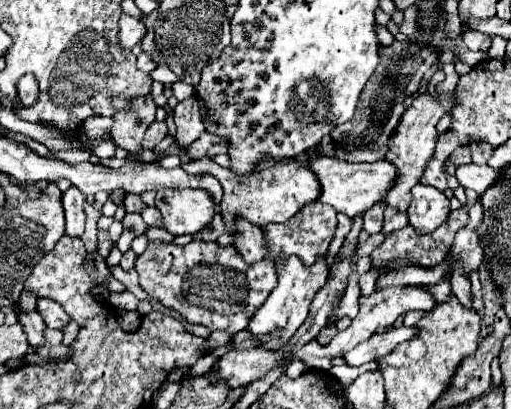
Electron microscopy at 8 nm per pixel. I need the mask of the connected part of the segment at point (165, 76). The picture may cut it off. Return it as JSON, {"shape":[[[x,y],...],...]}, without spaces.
{"shape":[[[158,66],[158,68],[155,68],[152,72],[150,72],[150,77],[153,81],[158,81],[163,83],[164,85],[167,85],[169,83],[175,83],[176,80],[178,80],[178,76],[168,68],[168,66]]]}

